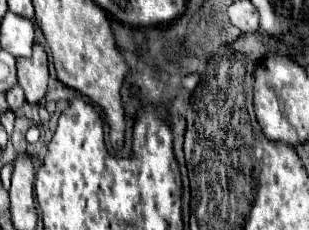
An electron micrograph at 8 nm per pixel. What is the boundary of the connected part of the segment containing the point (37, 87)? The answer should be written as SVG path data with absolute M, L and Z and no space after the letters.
M34 44L30 58L16 58L16 76L26 94L26 102L40 104L48 86L48 56L42 44Z

